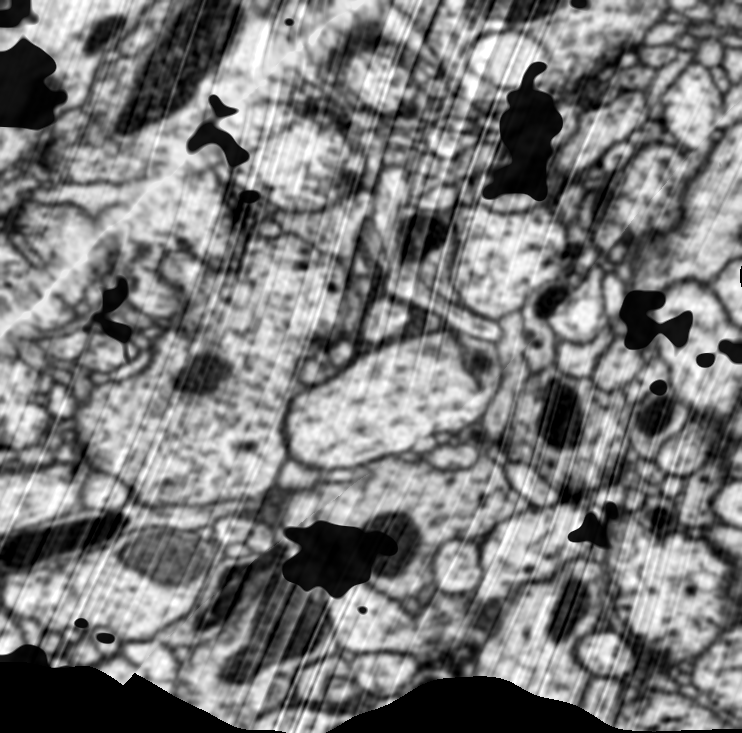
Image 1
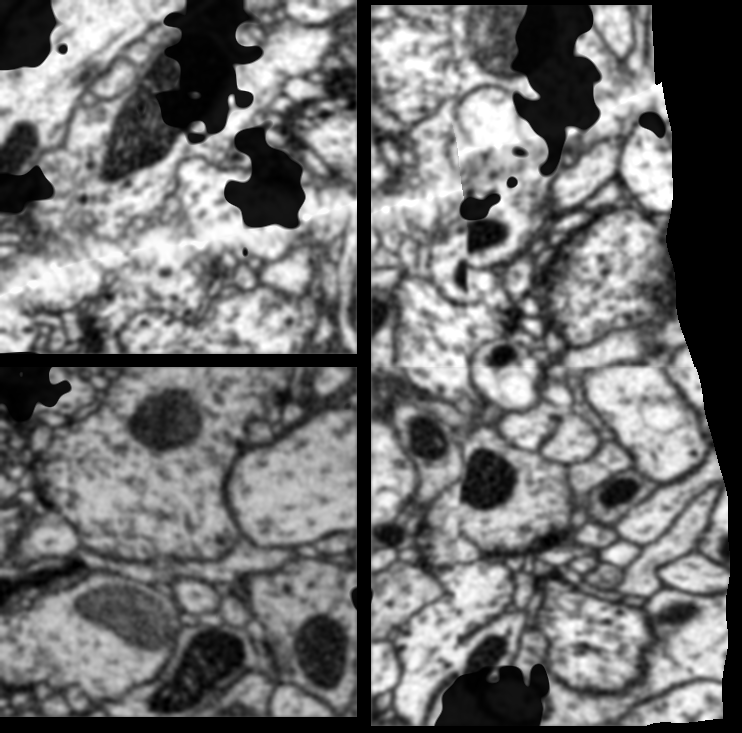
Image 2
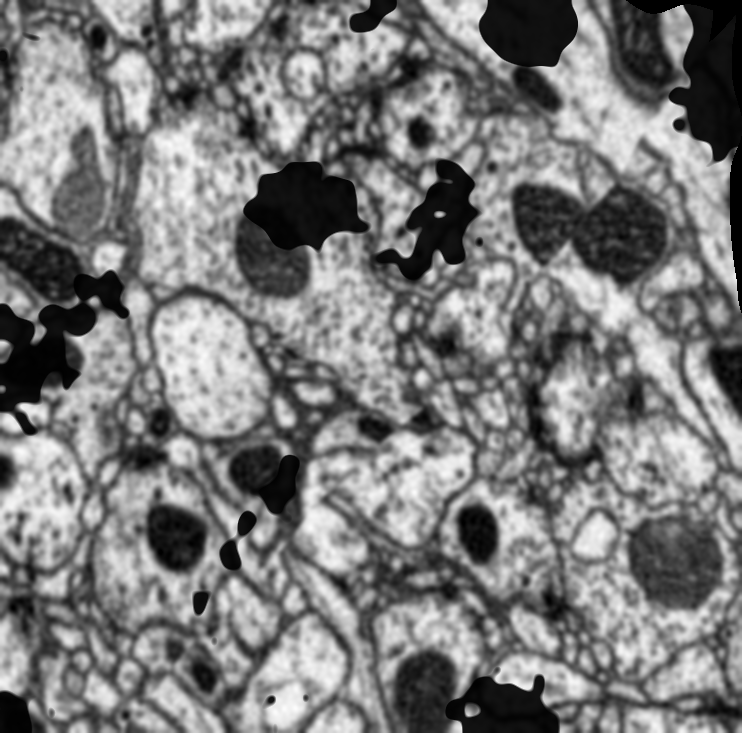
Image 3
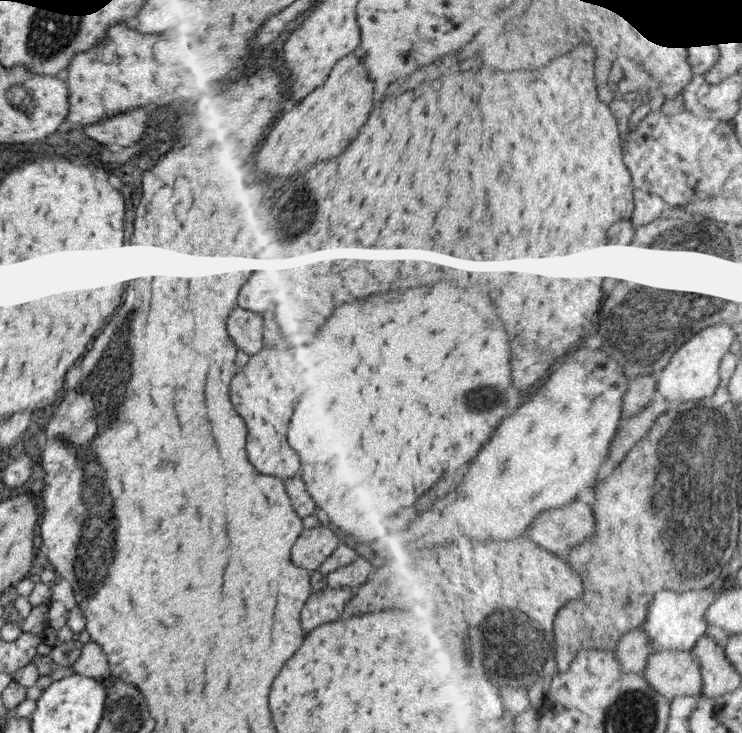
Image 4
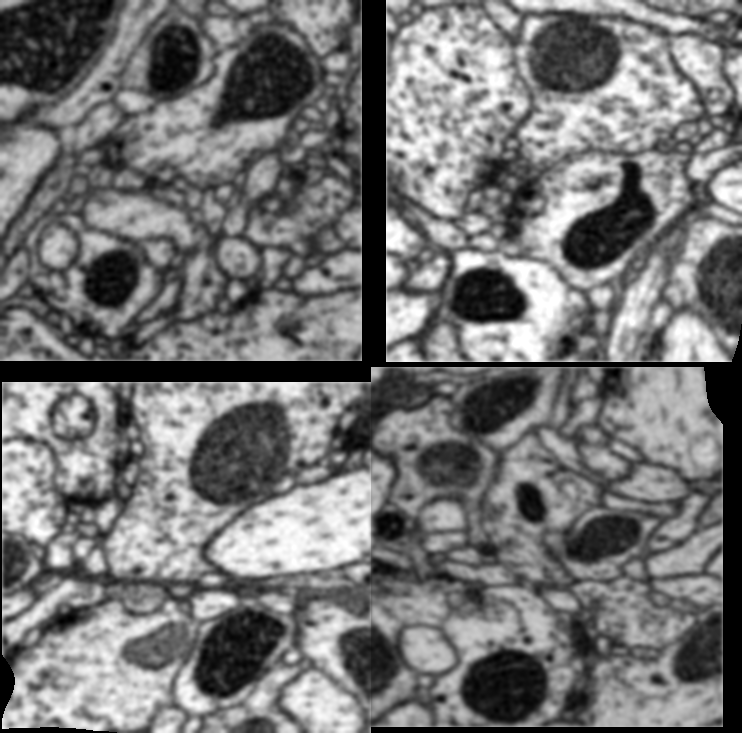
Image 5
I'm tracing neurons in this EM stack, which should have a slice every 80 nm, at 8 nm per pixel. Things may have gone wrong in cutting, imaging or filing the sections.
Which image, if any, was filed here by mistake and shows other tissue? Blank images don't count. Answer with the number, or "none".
4

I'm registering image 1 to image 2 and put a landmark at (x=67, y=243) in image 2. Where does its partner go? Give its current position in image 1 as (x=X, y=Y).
(x=86, y=180)

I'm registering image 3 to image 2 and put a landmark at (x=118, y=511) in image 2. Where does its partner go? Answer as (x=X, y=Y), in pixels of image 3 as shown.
(x=170, y=196)

